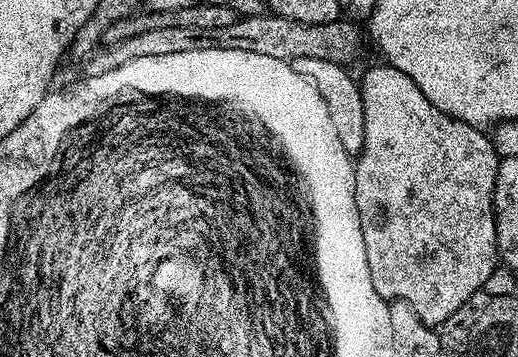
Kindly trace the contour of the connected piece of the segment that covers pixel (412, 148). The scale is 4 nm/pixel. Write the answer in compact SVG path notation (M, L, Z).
M389 66L382 68L370 68L363 76L360 76L360 87L362 90L362 102L364 104L364 146L362 153L356 158L354 172L358 176L358 206L361 208L362 224L365 229L366 251L369 252L369 264L381 296L402 296L413 304L416 318L424 322L429 328L437 329L472 294L483 291L486 284L494 276L494 271L500 268L500 257L498 255L498 243L496 242L496 218L494 217L494 179L498 173L499 155L494 149L493 139L483 129L474 128L471 124L460 122L432 106L416 82L408 78L400 70Z

